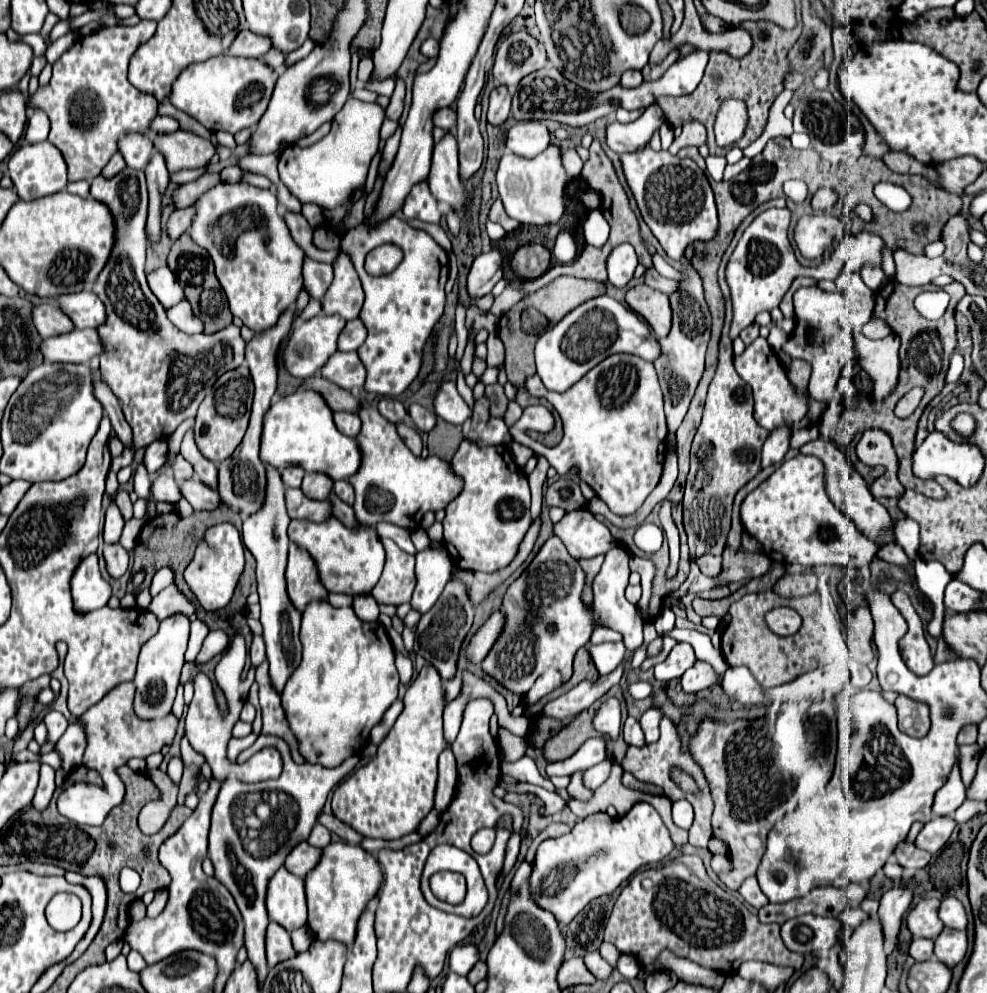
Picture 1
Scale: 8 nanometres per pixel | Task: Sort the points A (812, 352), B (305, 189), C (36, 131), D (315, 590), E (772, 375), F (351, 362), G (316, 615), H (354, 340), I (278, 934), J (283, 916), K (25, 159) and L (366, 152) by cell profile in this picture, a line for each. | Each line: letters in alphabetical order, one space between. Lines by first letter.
A
B L
C
D
E
F
G
H
I
J
K

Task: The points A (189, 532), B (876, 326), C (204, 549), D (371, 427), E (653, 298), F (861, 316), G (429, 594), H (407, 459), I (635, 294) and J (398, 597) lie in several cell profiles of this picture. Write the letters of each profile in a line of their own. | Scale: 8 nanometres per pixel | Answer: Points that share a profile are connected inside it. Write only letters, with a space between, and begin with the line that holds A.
A
B
C
D H
E I
F
G
J

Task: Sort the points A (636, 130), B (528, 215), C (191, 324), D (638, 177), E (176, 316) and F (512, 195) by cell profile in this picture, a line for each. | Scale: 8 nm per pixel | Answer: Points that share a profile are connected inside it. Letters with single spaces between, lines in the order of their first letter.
A
B F
C E
D

